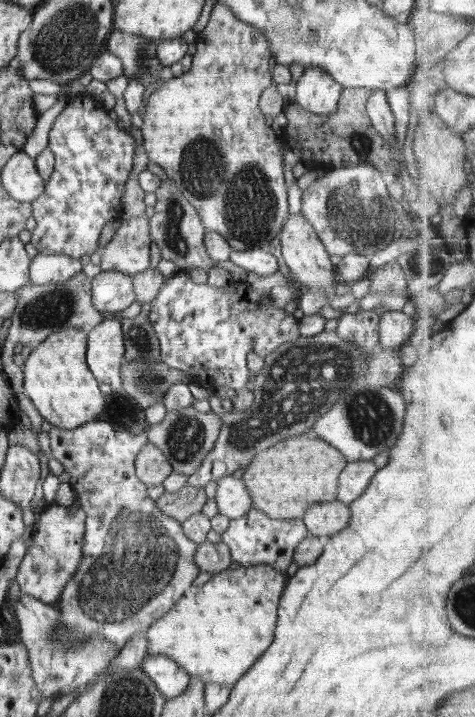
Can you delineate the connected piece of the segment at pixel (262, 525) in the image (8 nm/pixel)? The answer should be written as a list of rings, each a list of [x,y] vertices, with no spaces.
[[[253,507],[242,518],[231,519],[221,538],[230,549],[231,560],[244,565],[264,563],[279,573],[284,573],[293,563],[295,548],[309,535],[303,519],[273,519],[262,510]]]

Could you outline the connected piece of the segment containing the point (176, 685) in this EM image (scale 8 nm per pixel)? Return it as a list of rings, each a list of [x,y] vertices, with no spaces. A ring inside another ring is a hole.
[[[147,654],[139,666],[167,700],[184,694],[190,682],[190,675],[164,654]]]

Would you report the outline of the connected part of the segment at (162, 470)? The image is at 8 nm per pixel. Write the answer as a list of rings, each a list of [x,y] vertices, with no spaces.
[[[152,442],[145,444],[135,458],[135,474],[147,486],[160,485],[172,472],[172,465]]]

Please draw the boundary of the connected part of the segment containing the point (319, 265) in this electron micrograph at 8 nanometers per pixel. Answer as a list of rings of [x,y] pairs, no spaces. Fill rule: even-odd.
[[[304,213],[289,215],[286,224],[282,227],[280,234],[282,260],[292,273],[291,282],[293,285],[308,286],[308,292],[322,292],[332,300],[336,294],[337,279],[335,276],[335,266],[330,262],[330,256],[322,241],[318,239],[314,225],[306,221]]]

